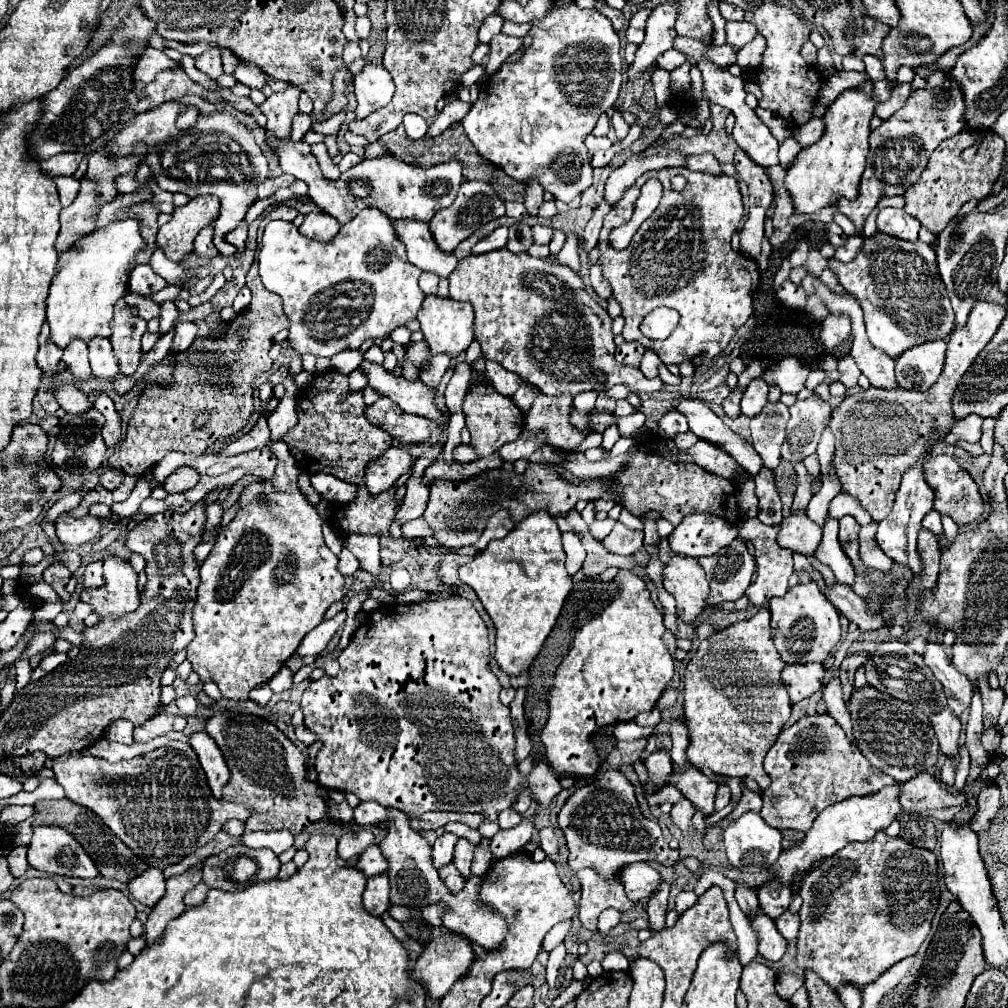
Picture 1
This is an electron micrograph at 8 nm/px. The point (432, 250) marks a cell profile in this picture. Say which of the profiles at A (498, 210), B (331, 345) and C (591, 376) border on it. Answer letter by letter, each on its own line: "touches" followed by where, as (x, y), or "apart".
A: touches (437, 241)
B: touches (405, 247)
C: touches (454, 269)

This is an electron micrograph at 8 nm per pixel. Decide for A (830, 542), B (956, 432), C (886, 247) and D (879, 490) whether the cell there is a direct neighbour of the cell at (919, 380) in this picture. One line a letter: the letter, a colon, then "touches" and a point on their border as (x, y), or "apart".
A: apart
B: apart
C: touches (919, 344)
D: touches (935, 381)

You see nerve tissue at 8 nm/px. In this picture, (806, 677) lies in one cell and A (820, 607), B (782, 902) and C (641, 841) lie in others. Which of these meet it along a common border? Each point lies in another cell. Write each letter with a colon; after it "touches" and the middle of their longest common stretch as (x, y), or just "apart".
A: touches (802, 663)
B: apart
C: apart

